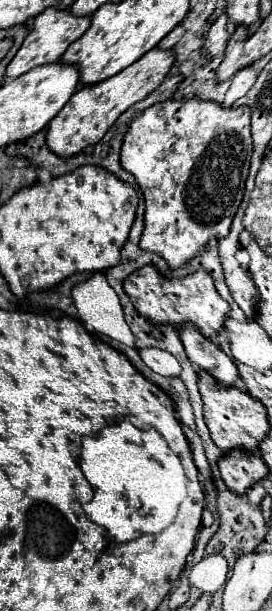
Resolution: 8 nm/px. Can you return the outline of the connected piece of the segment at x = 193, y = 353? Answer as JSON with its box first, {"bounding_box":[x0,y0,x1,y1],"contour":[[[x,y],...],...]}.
{"bounding_box":[178,326,238,386],"contour":[[[180,326],[178,334],[192,364],[210,372],[224,386],[232,386],[238,380],[238,368],[232,358],[226,356],[210,338],[204,338],[196,326]]]}

